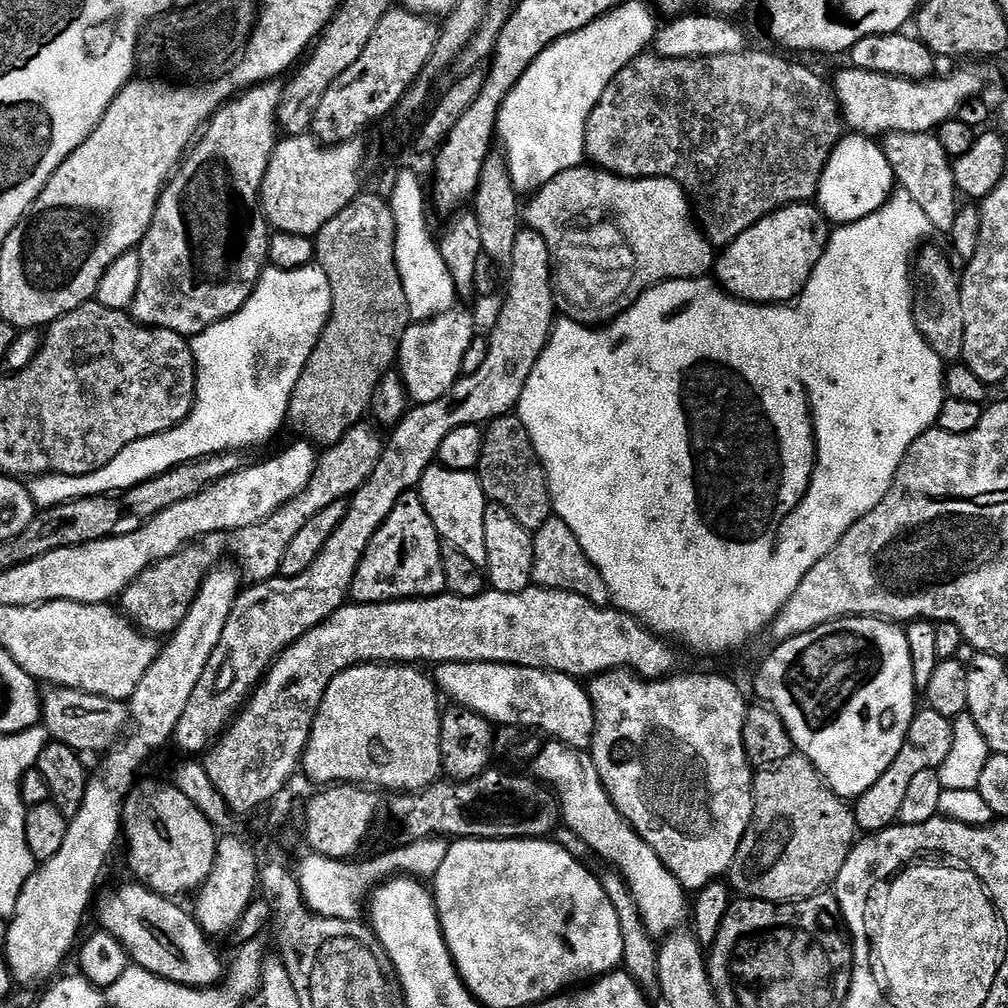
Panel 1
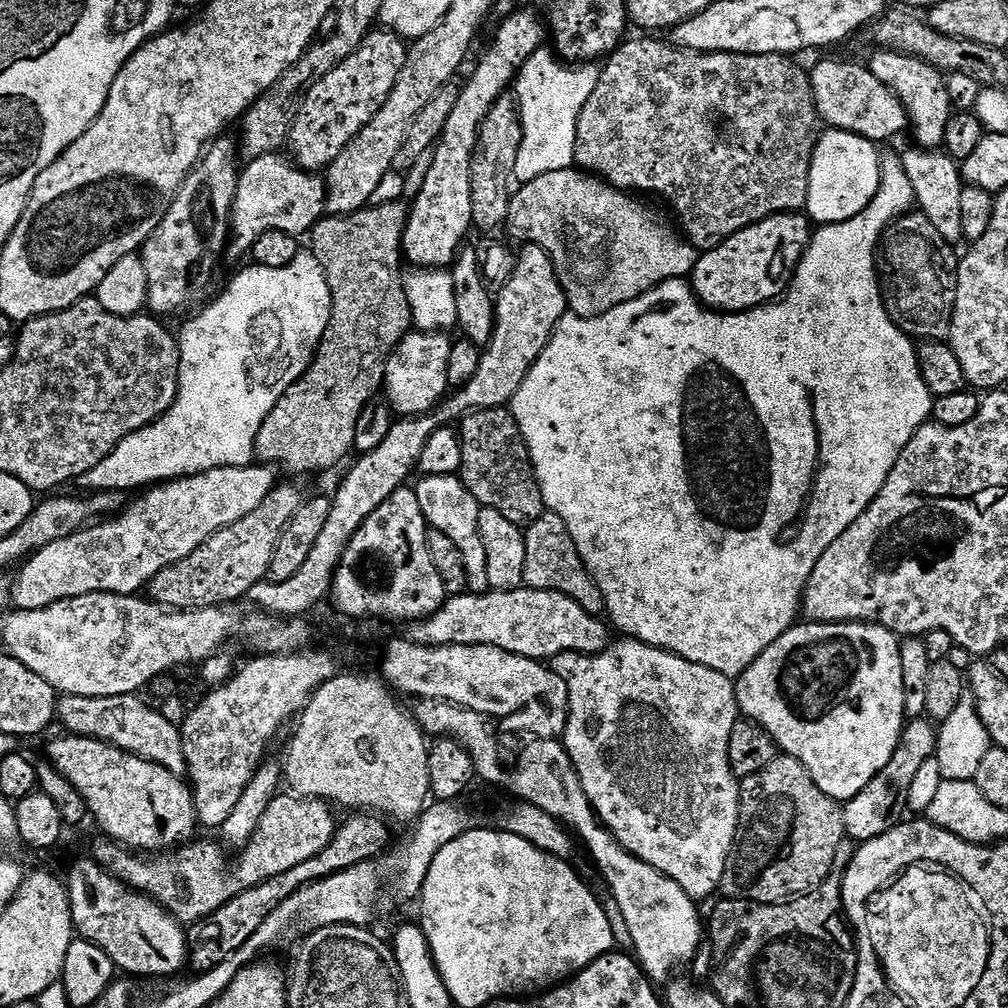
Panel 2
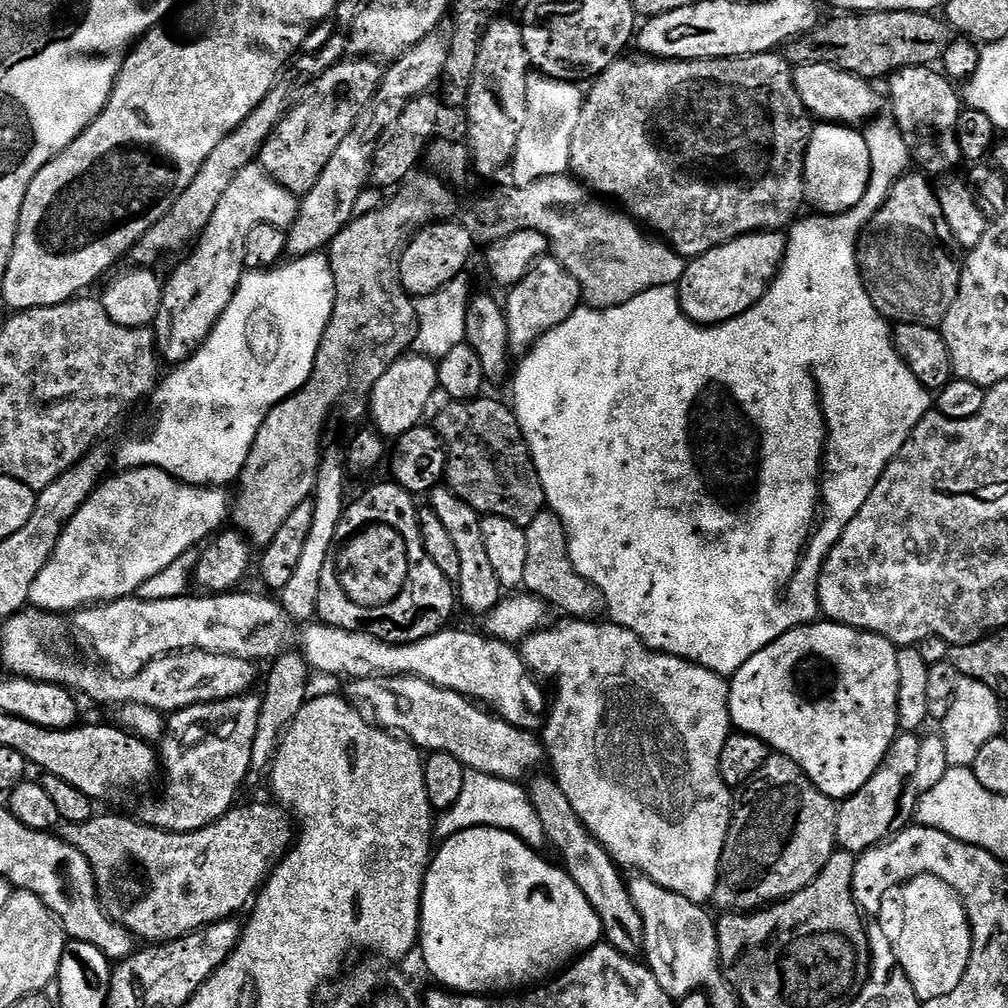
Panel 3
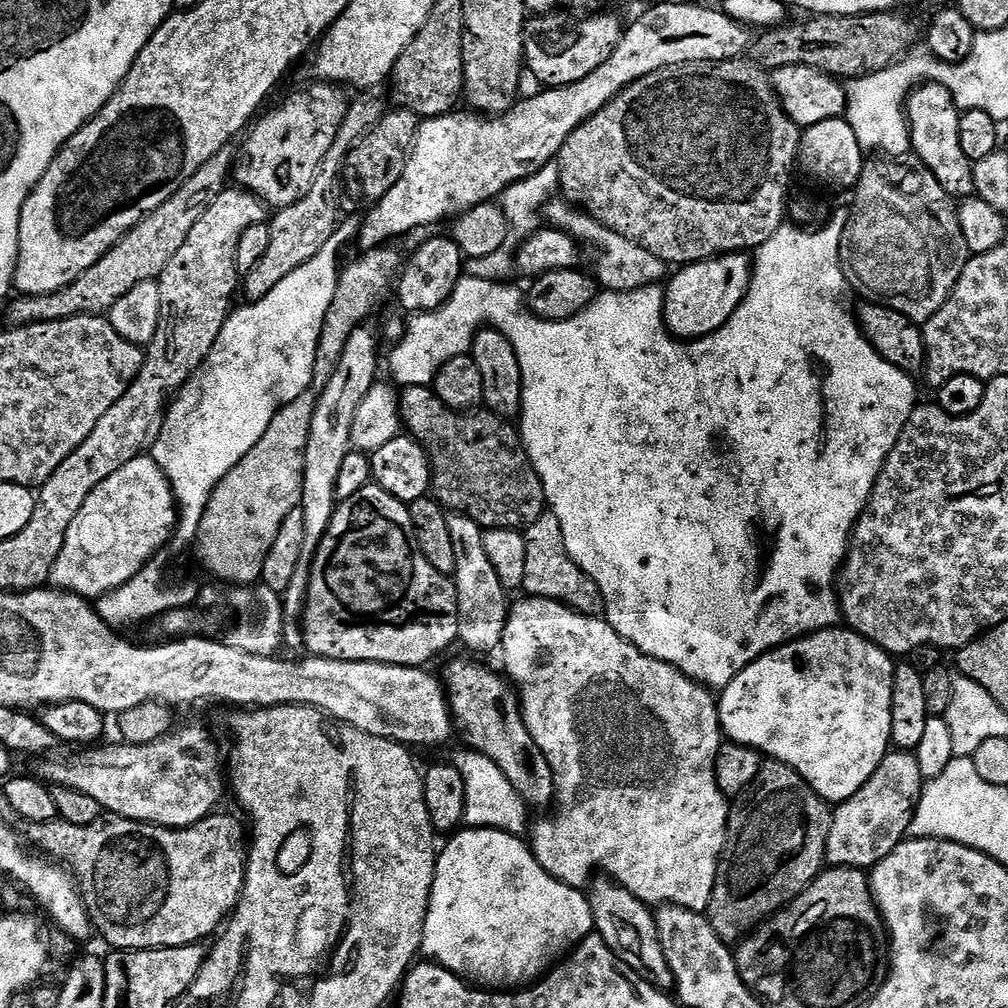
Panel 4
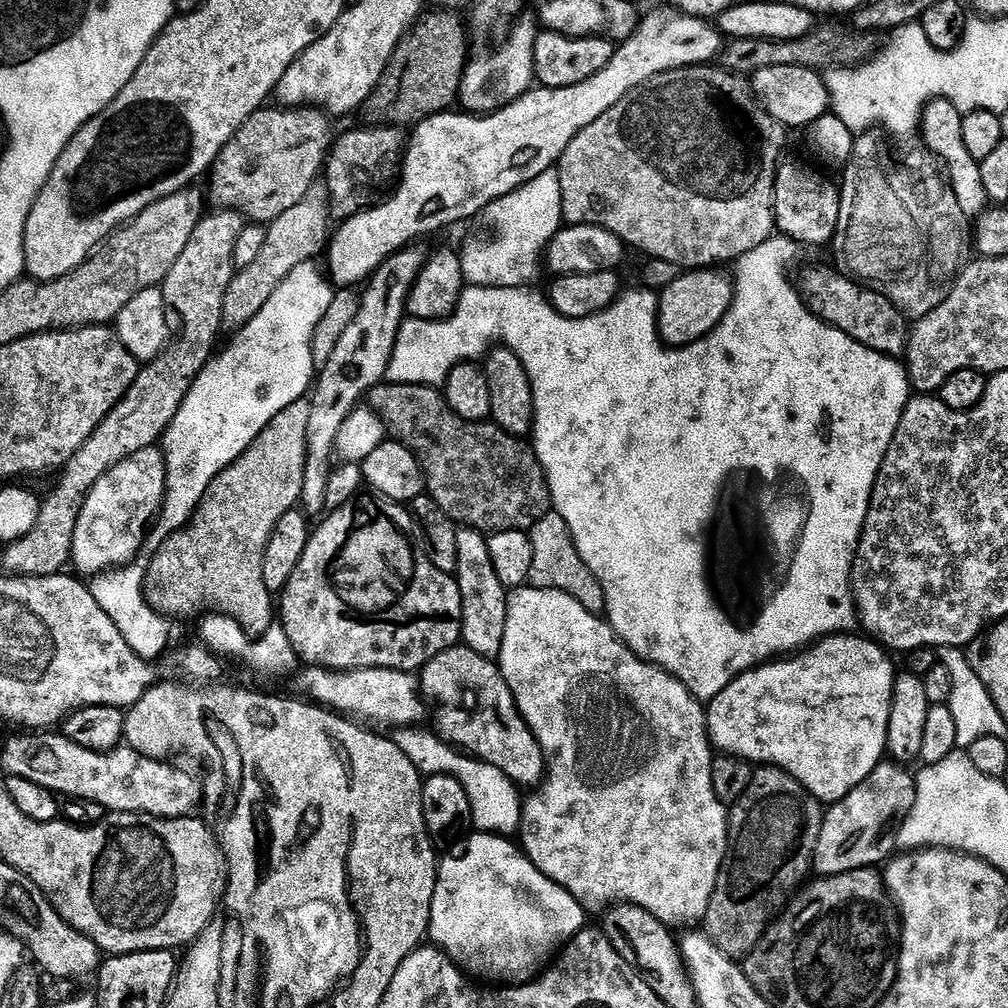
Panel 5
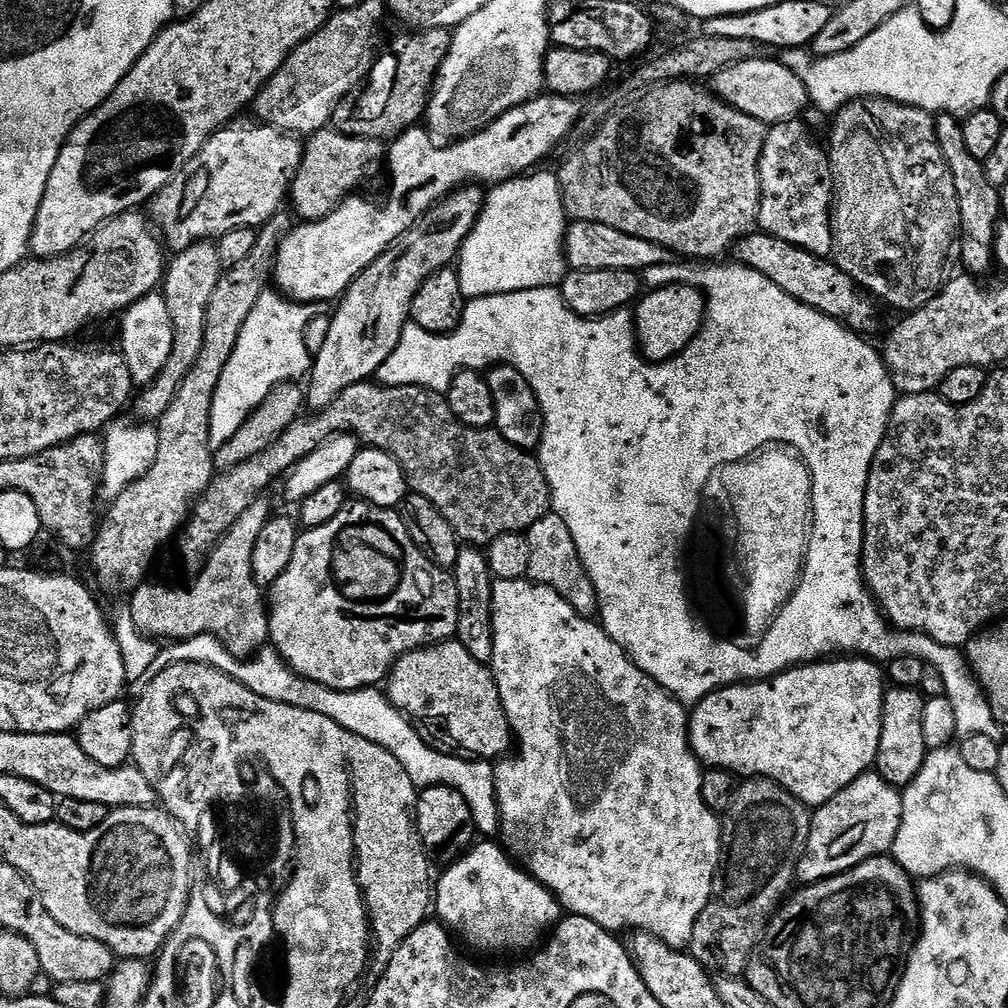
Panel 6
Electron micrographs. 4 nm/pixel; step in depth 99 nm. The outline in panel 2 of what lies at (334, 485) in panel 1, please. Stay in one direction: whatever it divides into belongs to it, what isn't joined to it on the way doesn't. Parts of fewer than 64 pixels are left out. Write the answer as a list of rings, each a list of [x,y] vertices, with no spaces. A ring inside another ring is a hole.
[[[277,483],[258,510],[218,530],[218,534],[206,538],[198,550],[159,572],[148,583],[147,595],[169,610],[215,608],[221,604],[236,604],[240,599],[243,601],[248,591],[267,577],[275,547],[305,501],[306,496],[294,485]]]

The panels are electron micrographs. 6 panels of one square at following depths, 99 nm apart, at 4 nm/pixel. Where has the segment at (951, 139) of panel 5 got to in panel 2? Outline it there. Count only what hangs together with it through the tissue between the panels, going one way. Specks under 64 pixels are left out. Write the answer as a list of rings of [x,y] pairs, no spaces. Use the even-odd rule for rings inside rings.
[[[887,50],[873,51],[873,56],[866,60],[866,66],[892,91],[902,102],[908,112],[910,133],[917,140],[919,147],[924,150],[940,150],[945,147],[947,124],[954,115],[950,94],[947,92],[947,79],[945,73],[939,72],[925,60],[907,56],[901,52]]]

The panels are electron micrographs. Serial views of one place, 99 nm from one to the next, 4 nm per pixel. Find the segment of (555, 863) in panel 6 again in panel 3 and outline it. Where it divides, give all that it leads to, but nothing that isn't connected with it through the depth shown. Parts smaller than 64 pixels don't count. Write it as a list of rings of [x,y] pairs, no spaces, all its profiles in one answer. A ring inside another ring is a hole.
[[[571,618],[563,622],[565,624],[556,624],[553,628],[541,627],[539,632],[532,633],[522,644],[524,664],[529,673],[536,675],[537,672],[538,675],[556,683],[556,701],[548,712],[548,721],[544,724],[544,732],[542,731],[544,751],[550,764],[552,760],[551,775],[558,782],[562,794],[566,794],[570,806],[574,806],[574,814],[578,814],[589,834],[611,854],[612,861],[616,865],[629,873],[632,871],[632,874],[645,876],[647,880],[653,880],[658,886],[690,902],[701,906],[707,905],[716,889],[716,879],[722,862],[724,843],[728,837],[728,827],[732,821],[734,803],[733,789],[728,787],[722,780],[722,774],[719,773],[722,748],[733,731],[728,709],[729,681],[716,672],[691,664],[689,660],[652,651],[633,632],[626,630],[620,624]]]

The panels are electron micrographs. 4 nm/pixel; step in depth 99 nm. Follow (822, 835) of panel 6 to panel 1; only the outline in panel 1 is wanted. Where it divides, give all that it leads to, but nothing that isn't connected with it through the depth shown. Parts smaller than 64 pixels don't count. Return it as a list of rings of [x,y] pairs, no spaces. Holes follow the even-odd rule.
[[[931,710],[917,711],[898,758],[894,758],[886,774],[882,774],[882,778],[878,778],[878,782],[874,782],[870,790],[866,790],[854,801],[856,827],[861,833],[880,832],[883,828],[893,827],[899,821],[902,798],[906,798],[906,790],[910,782],[914,782],[914,774],[939,769],[946,754],[952,749],[953,727],[953,721],[948,720],[942,714]]]

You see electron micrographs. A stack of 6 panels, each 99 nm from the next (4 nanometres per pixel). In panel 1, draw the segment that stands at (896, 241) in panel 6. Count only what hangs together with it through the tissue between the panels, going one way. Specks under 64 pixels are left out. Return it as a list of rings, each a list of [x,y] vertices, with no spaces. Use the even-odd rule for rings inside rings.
[[[924,246],[919,249],[914,260],[914,268],[932,289],[928,296],[917,295],[912,302],[912,317],[923,334],[934,354],[945,362],[956,362],[964,354],[964,323],[962,322],[962,306],[960,305],[960,280],[952,273],[948,260],[936,248]],[[920,256],[920,257],[919,257]],[[917,268],[917,269],[916,269]]]

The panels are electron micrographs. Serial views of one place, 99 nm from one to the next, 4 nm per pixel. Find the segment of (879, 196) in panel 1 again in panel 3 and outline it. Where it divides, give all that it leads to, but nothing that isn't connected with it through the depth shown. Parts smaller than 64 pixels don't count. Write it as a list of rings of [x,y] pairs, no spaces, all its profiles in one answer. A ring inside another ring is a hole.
[[[820,122],[813,127],[812,137],[804,159],[804,199],[813,204],[817,213],[826,216],[837,216],[849,212],[858,202],[862,202],[862,194],[866,194],[866,186],[870,182],[870,150],[866,146],[863,131],[852,126],[835,122]]]

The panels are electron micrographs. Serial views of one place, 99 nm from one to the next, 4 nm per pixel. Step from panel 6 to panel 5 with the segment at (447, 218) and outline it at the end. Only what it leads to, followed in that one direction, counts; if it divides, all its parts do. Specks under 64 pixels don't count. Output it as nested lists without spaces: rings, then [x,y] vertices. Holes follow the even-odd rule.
[[[409,246],[396,252],[388,260],[383,260],[380,267],[372,273],[363,289],[365,292],[360,296],[354,322],[343,325],[341,332],[344,333],[337,338],[328,361],[325,364],[323,361],[310,389],[310,422],[306,426],[308,457],[300,495],[303,511],[309,517],[319,517],[325,511],[327,480],[334,469],[332,456],[336,452],[335,439],[338,438],[342,422],[388,375],[398,330],[406,319],[408,295],[426,259],[426,252],[416,247]]]

